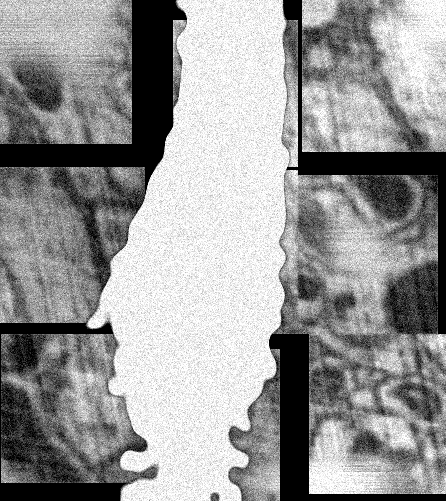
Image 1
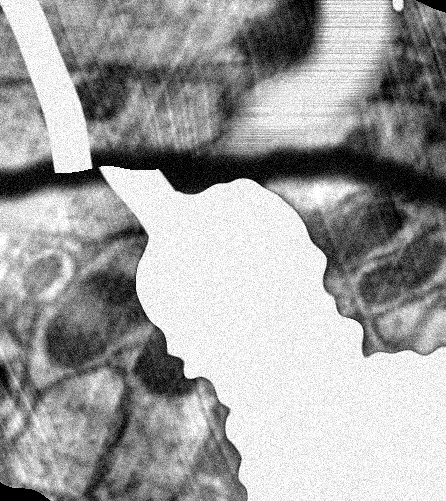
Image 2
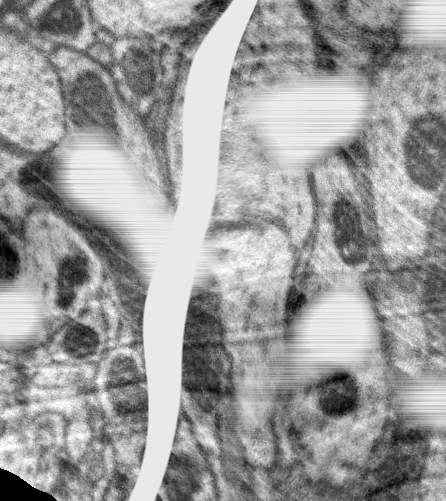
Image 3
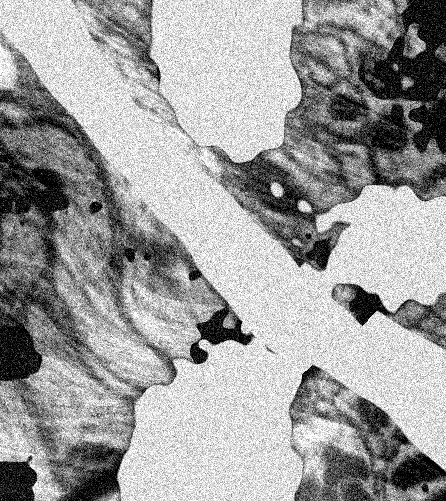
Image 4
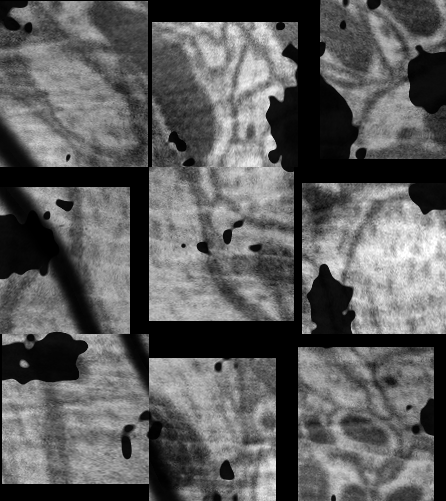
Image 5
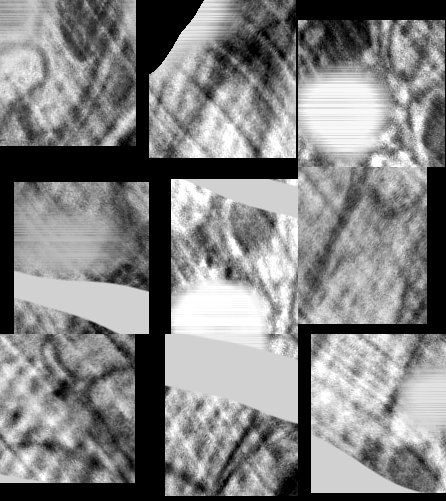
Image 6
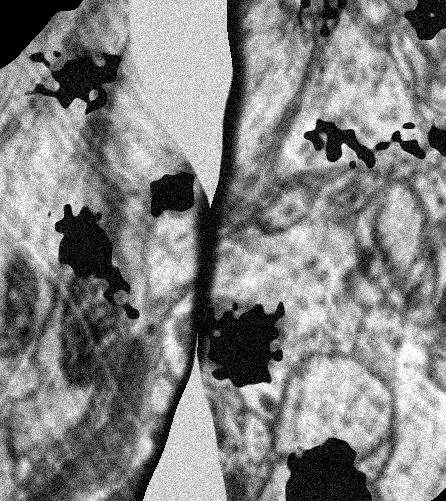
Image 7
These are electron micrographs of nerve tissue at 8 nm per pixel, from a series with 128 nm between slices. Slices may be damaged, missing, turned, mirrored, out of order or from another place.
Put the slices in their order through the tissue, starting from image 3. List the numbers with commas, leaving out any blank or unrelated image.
3, 2, 4, 1, 5, 6, 7

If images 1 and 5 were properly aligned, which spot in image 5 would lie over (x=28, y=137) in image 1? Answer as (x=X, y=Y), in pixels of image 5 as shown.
(x=174, y=167)

